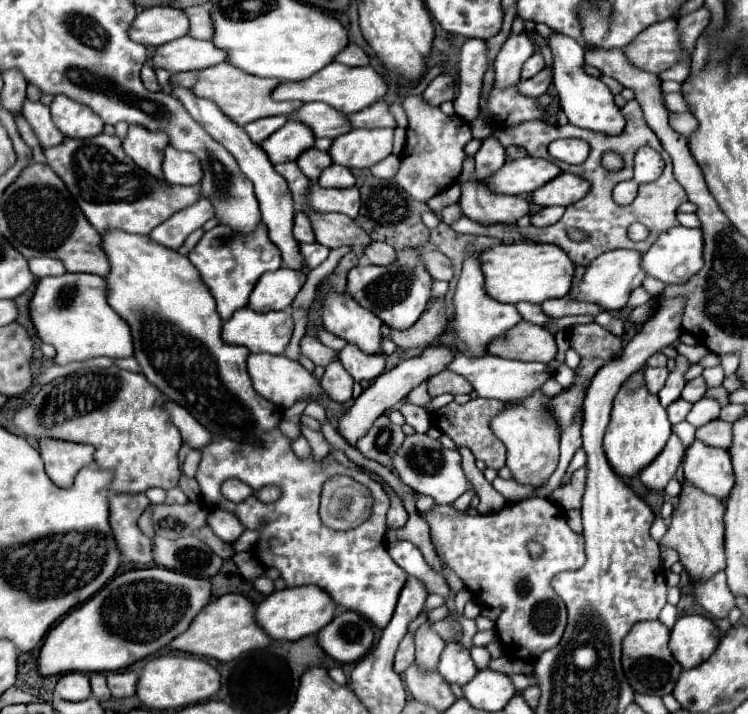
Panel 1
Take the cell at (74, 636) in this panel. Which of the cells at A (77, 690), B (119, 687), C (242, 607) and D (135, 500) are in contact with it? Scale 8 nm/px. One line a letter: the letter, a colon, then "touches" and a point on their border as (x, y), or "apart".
A: touches (75, 671)
B: touches (120, 670)
C: touches (189, 625)
D: touches (146, 565)

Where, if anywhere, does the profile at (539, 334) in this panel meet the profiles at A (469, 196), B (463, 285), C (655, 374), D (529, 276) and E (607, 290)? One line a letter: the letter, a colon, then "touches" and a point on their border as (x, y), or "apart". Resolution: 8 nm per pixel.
A: apart
B: touches (504, 337)
C: apart
D: apart
E: apart

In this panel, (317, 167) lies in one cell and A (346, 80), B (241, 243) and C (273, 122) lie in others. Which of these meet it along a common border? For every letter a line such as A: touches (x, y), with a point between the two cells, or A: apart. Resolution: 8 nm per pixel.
A: apart
B: apart
C: apart

